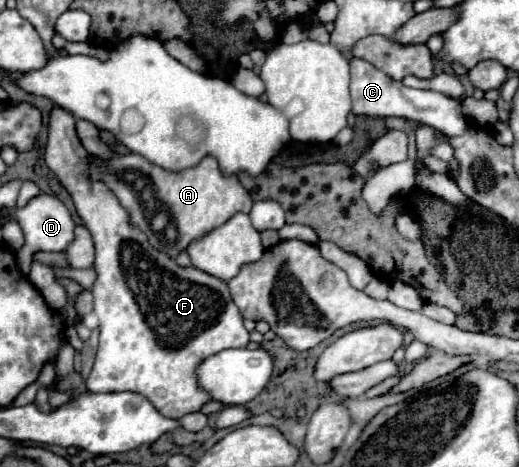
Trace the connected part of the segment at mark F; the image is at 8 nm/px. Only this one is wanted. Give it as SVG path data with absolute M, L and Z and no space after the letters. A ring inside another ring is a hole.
M56 106L50 110L48 144L44 160L70 192L78 216L90 230L96 248L96 280L92 284L92 296L94 314L100 322L100 346L96 352L92 372L86 380L86 388L90 392L138 392L146 396L168 418L180 418L184 414L198 412L206 402L210 402L210 394L198 390L196 386L194 370L198 368L198 364L210 354L216 354L226 348L244 348L248 344L248 330L242 324L240 310L232 302L224 280L196 268L180 268L166 254L152 248L146 236L126 222L128 212L120 206L116 196L102 182L92 182L86 178L88 152L80 144L74 124L76 118L68 110Z

